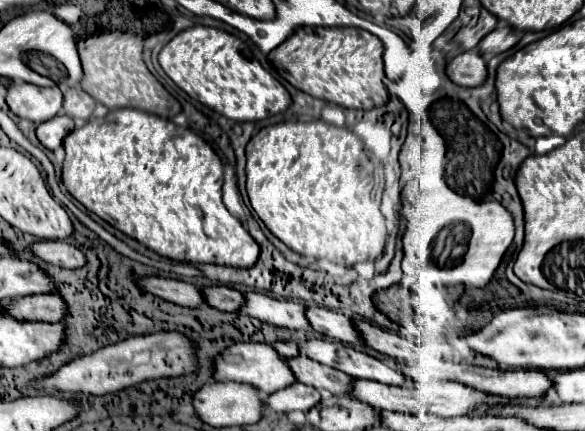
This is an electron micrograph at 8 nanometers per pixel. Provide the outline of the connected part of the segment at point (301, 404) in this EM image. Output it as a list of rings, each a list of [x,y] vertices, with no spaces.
[[[294,382],[290,386],[286,386],[284,390],[278,390],[278,392],[270,394],[270,396],[266,396],[264,404],[266,404],[266,408],[270,408],[274,412],[286,414],[286,412],[292,412],[292,410],[306,412],[318,400],[320,400],[320,394],[318,394],[316,388],[304,386],[300,382]]]

